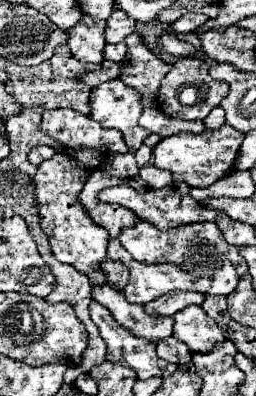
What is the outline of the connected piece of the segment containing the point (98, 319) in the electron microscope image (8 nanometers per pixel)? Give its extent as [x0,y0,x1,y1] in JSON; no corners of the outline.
[90,301,176,379]

